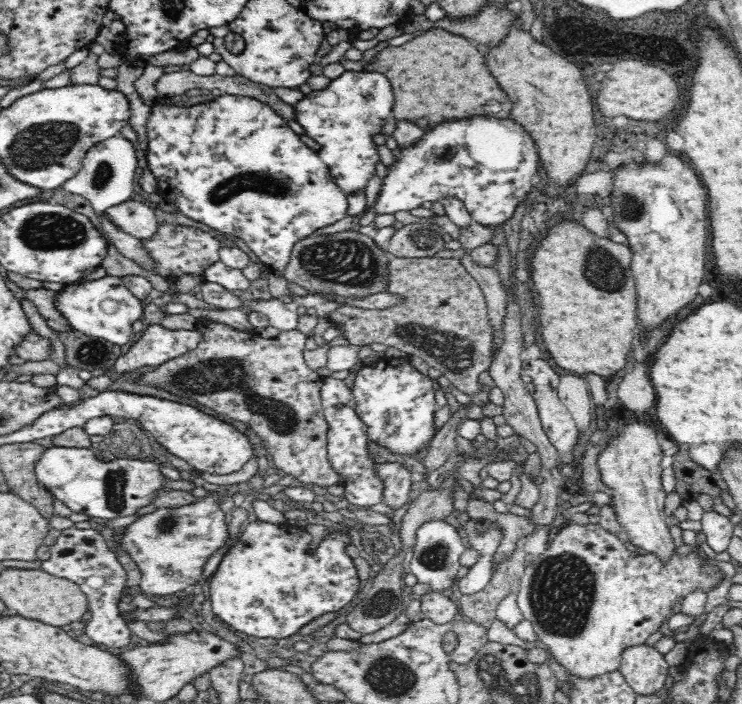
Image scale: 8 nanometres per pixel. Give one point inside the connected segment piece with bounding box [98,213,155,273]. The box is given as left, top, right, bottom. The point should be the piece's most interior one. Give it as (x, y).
(129, 246)

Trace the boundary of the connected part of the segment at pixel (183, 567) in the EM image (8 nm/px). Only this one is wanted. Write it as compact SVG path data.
M220 491L209 492L208 496L198 498L194 504L180 508L156 508L124 528L122 549L131 555L140 569L142 594L172 595L190 590L201 580L208 558L232 538L228 535L225 514L219 502L222 497L224 494Z

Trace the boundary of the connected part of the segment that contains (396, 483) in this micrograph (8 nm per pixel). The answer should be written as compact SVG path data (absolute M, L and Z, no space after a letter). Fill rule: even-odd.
M380 463L376 464L375 469L384 481L384 503L394 511L406 506L415 475L400 463Z

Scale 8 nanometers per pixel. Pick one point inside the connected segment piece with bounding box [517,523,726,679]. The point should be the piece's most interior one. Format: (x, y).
(588, 599)

